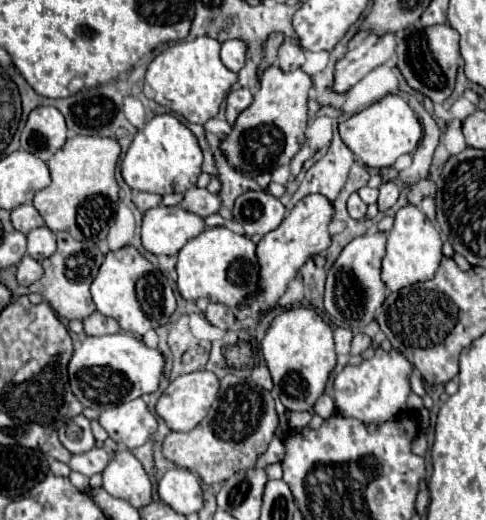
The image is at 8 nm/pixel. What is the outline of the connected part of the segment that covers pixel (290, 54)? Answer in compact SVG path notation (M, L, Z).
M284 42L278 50L278 66L282 72L290 72L296 70L304 64L304 50L298 44L290 44Z

